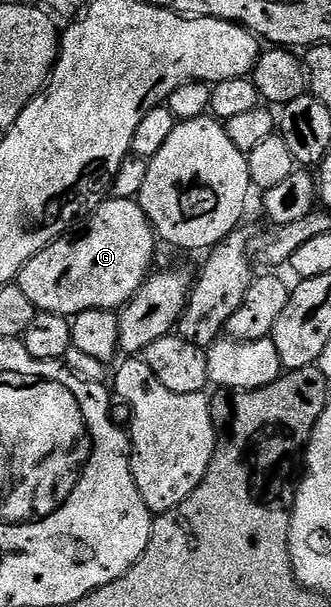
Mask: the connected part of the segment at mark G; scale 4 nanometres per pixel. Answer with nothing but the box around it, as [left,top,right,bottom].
[16,196,156,319]

